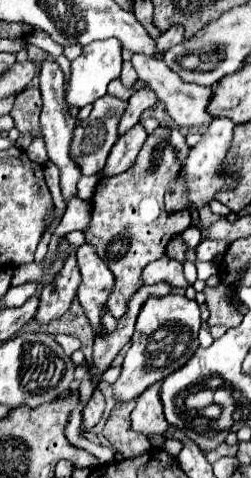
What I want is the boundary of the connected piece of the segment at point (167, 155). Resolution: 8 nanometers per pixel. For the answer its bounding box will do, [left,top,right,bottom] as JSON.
[86,126,190,320]

